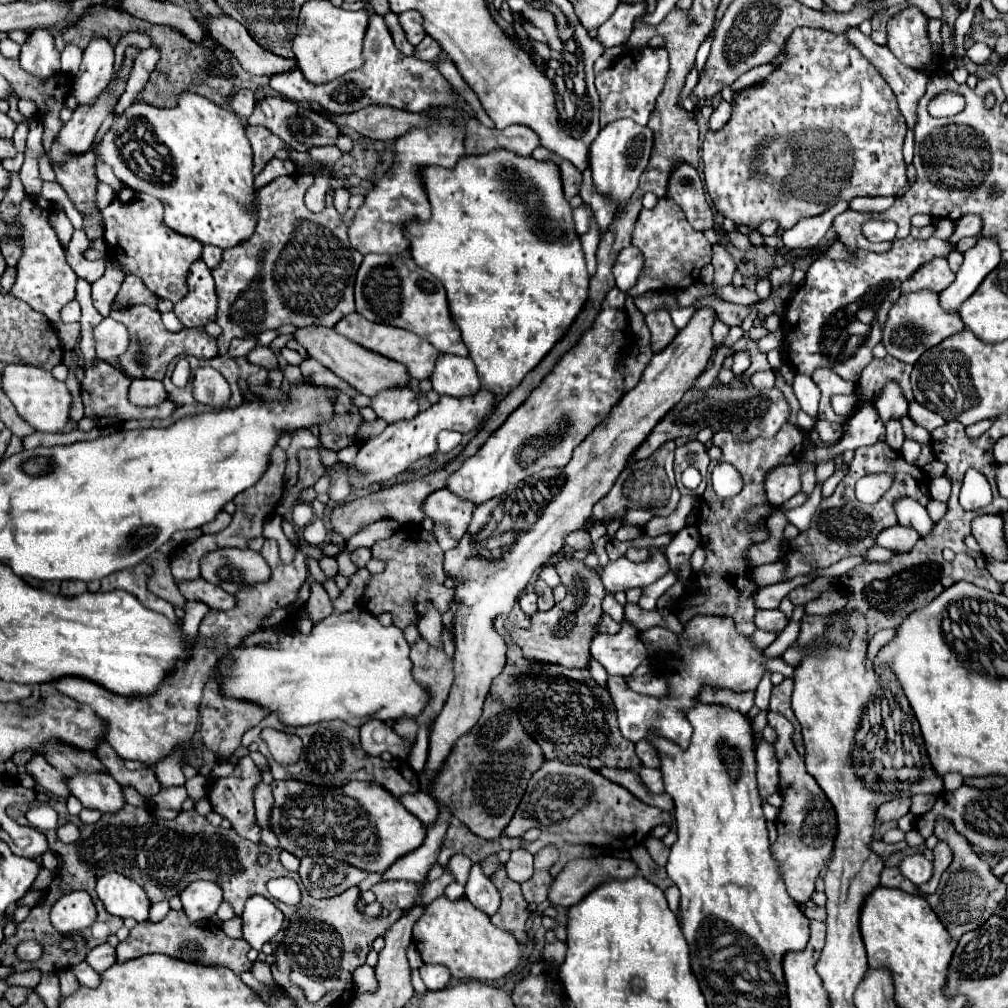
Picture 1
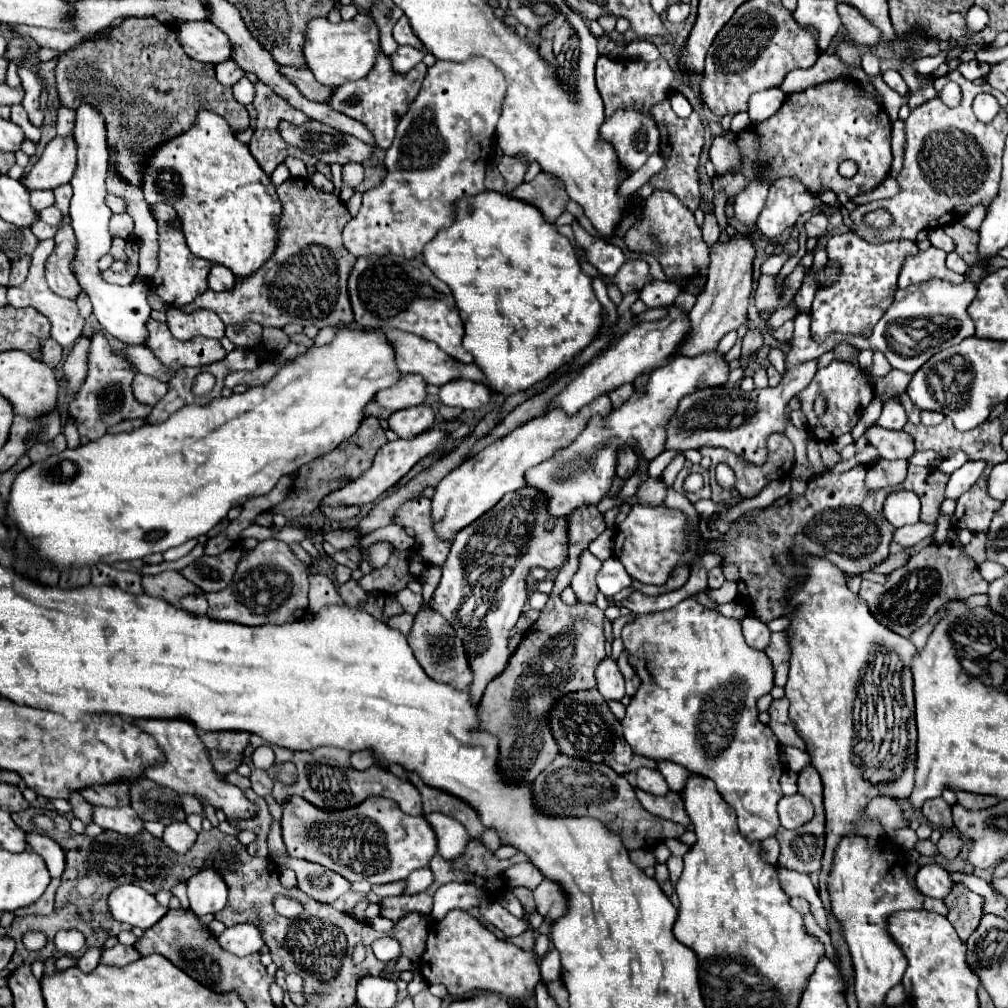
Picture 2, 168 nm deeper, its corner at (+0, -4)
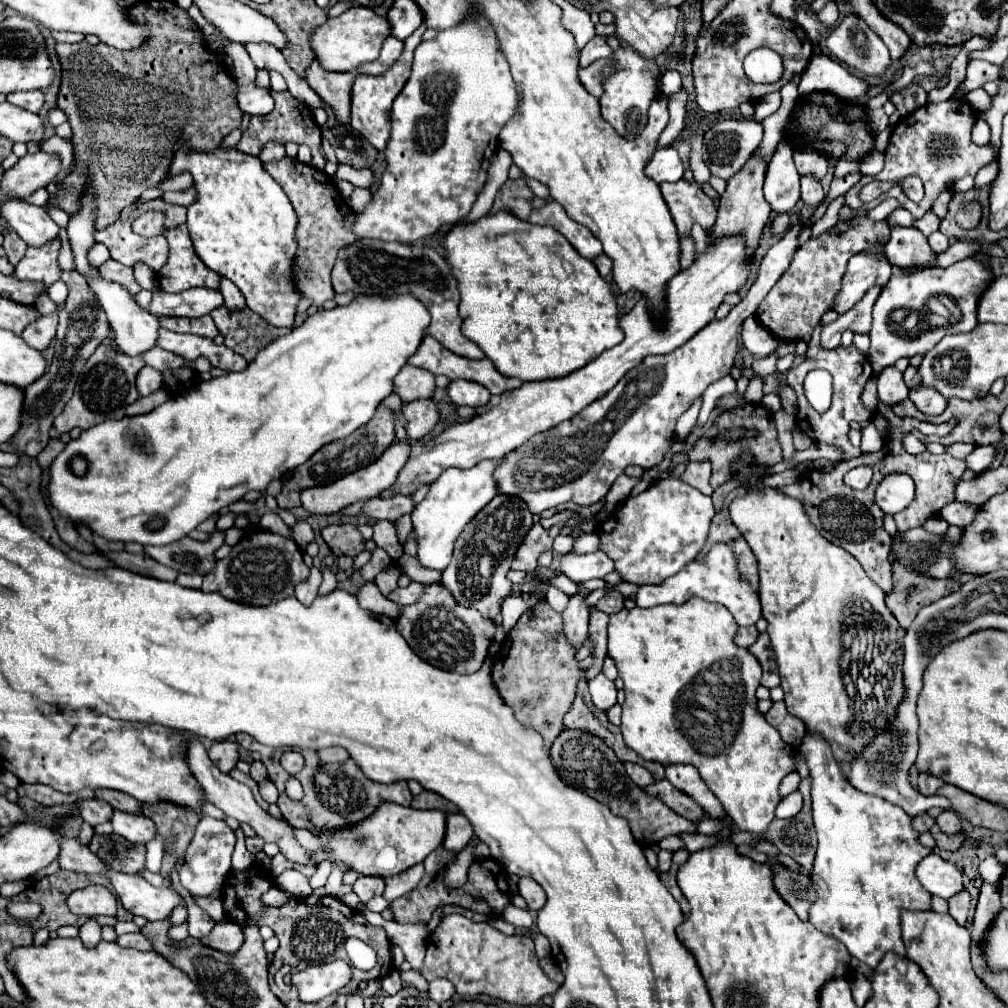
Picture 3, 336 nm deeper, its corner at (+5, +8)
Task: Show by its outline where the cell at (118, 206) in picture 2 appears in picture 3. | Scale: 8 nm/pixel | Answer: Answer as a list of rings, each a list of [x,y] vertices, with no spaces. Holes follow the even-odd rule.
[[[184,171],[175,177],[164,180],[158,185],[154,186],[154,188],[162,190],[164,192],[179,191],[190,188],[192,185],[193,185],[192,175],[189,172]]]

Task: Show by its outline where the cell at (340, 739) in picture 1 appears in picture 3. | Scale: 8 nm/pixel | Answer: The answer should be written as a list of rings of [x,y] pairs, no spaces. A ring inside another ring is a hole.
[[[237,733],[237,743],[241,745],[241,747],[245,747],[245,749],[255,749],[255,751],[259,751],[261,753],[261,761],[263,761],[263,765],[267,767],[267,773],[269,773],[269,779],[275,783],[275,787],[279,789],[279,799],[277,799],[277,807],[281,809],[281,813],[283,813],[283,817],[293,825],[293,827],[301,827],[301,829],[339,829],[339,827],[347,827],[347,825],[351,825],[351,823],[359,823],[361,819],[365,819],[367,815],[371,815],[373,813],[373,809],[377,807],[377,803],[381,803],[381,801],[393,801],[393,803],[399,803],[399,805],[409,805],[411,803],[411,791],[409,791],[409,787],[407,787],[407,783],[403,781],[403,783],[373,783],[371,779],[367,779],[365,775],[363,775],[363,771],[353,763],[353,761],[345,761],[343,765],[341,763],[335,763],[335,765],[321,765],[319,763],[319,759],[317,759],[317,751],[311,751],[311,749],[303,749],[301,751],[301,755],[305,757],[305,767],[299,771],[299,781],[301,781],[301,785],[303,785],[303,791],[305,791],[305,795],[303,795],[303,799],[301,801],[293,801],[293,799],[289,799],[287,797],[287,793],[285,793],[285,783],[287,783],[287,779],[289,779],[289,773],[281,767],[281,763],[279,763],[279,757],[285,753],[285,749],[283,747],[279,747],[279,749],[273,749],[273,747],[267,747],[267,745],[263,745],[263,743],[257,743],[251,735],[245,735],[245,733]]]

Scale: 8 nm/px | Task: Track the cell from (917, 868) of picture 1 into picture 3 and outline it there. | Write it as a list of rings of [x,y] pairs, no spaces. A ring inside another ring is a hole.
[[[935,853],[927,855],[917,865],[917,879],[931,895],[937,895],[943,899],[949,899],[963,889],[961,871],[953,863],[941,859]]]

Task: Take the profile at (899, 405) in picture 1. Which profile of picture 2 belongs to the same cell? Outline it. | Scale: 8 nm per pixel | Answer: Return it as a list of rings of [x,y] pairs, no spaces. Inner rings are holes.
[[[890,371],[886,377],[870,377],[870,383],[874,387],[874,393],[880,395],[884,401],[890,397],[898,397],[902,391],[906,391],[912,375],[906,375],[902,371]]]

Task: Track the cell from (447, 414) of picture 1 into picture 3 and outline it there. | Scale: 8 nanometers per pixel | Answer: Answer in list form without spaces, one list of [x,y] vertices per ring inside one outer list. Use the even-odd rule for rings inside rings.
[[[399,439],[395,443],[391,443],[381,459],[373,461],[369,467],[363,467],[361,471],[355,471],[353,475],[347,475],[347,477],[341,477],[339,481],[331,483],[331,485],[323,485],[323,487],[311,487],[311,489],[303,489],[301,491],[301,503],[303,507],[309,511],[309,513],[337,513],[341,511],[343,507],[351,505],[351,503],[357,503],[357,501],[365,501],[365,499],[371,499],[375,497],[379,491],[391,487],[395,481],[397,481],[397,475],[405,463],[405,459],[409,459],[409,443],[401,443]]]

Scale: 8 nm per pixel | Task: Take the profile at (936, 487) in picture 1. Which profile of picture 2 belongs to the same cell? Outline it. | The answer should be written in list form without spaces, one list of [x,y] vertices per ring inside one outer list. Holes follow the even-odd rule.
[[[968,461],[958,471],[952,473],[948,485],[946,485],[946,497],[958,499],[962,493],[966,493],[982,475],[986,469],[986,461]]]

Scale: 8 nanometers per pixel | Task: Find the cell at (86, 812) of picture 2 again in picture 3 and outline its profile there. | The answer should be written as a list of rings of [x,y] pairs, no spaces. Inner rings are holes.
[[[77,799],[77,807],[79,807],[79,815],[91,825],[95,827],[97,823],[109,821],[111,819],[111,811],[113,807],[101,799]]]

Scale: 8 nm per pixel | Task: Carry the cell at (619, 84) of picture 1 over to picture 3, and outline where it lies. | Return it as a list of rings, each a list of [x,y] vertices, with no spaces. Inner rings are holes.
[[[597,59],[591,65],[579,69],[579,79],[591,95],[601,97],[603,95],[603,79],[613,75],[613,71],[615,71],[613,59]]]

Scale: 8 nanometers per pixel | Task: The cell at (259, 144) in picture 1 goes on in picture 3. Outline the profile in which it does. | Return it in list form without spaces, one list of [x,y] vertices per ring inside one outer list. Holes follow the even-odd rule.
[[[269,89],[269,93],[273,95],[273,101],[275,101],[275,107],[273,107],[271,115],[253,115],[247,131],[243,131],[243,137],[237,143],[237,149],[247,153],[247,155],[259,155],[261,149],[269,141],[275,141],[275,143],[281,143],[281,145],[293,141],[297,145],[307,145],[311,149],[311,153],[313,153],[315,167],[323,169],[325,167],[325,155],[321,151],[321,129],[315,123],[311,109],[307,105],[295,101],[287,91],[273,91],[273,89]]]

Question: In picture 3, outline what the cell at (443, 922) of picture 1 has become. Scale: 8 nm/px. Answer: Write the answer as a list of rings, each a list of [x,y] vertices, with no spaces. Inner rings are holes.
[[[457,913],[445,915],[437,929],[429,935],[423,977],[427,981],[445,977],[463,997],[483,993],[515,1005],[535,1005],[541,997],[553,995],[559,989],[559,985],[539,967],[531,937],[509,937],[489,923],[475,923]]]

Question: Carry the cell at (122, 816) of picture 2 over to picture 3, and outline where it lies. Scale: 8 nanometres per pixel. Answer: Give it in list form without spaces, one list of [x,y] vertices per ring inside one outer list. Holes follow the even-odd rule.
[[[113,809],[113,831],[125,837],[129,843],[147,843],[155,835],[155,823],[145,815],[129,815],[125,811]]]

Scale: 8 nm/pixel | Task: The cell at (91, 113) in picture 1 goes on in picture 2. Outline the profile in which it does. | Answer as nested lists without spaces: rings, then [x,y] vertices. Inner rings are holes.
[[[56,137],[50,141],[40,155],[40,161],[32,167],[32,171],[24,179],[24,187],[28,191],[42,191],[42,189],[56,189],[64,183],[70,183],[74,175],[74,137],[60,139]]]

